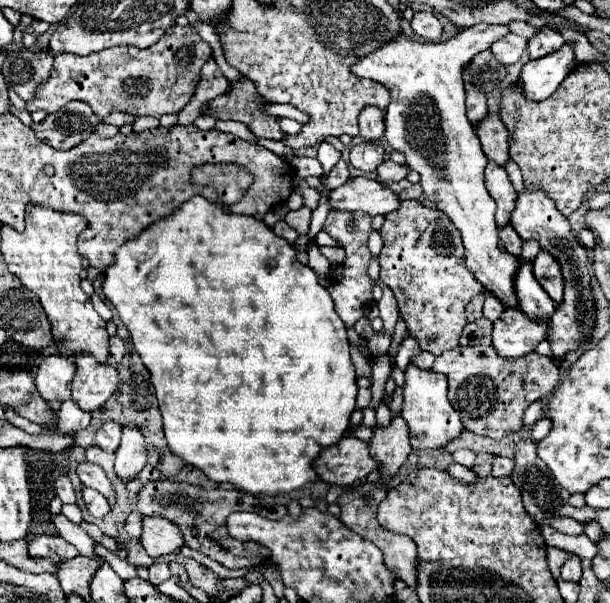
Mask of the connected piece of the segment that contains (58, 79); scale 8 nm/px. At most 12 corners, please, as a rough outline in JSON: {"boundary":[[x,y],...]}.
{"boundary":[[158,43],[54,57],[26,111],[84,101],[98,117],[178,113],[210,45]]}

